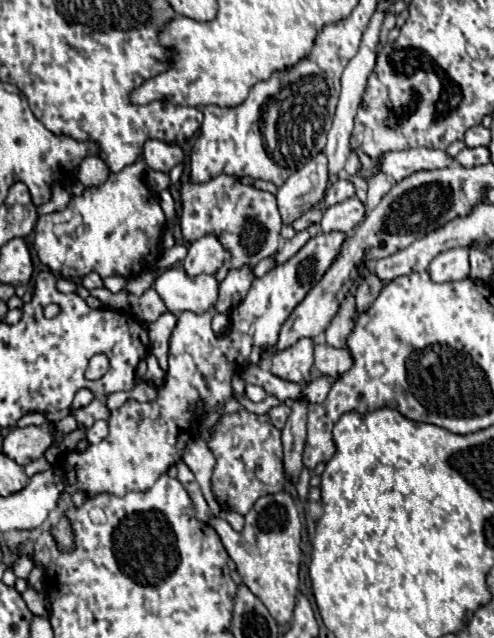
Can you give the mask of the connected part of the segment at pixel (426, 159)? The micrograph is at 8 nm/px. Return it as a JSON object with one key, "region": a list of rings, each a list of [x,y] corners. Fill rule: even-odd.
{"region":[[[414,148],[404,152],[390,152],[384,156],[380,170],[394,180],[402,180],[404,176],[410,176],[418,170],[434,170],[434,168],[446,168],[454,164],[456,158],[448,156],[442,148]]]}

